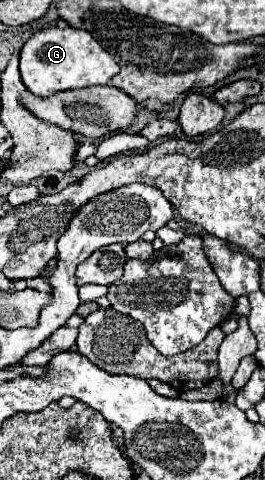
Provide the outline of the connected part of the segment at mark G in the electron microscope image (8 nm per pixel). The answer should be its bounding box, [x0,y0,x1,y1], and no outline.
[20,28,120,96]

